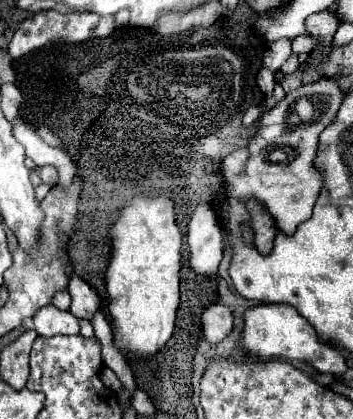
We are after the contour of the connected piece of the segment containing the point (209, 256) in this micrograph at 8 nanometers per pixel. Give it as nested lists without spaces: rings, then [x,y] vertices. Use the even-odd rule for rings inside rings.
[[[201,201],[189,221],[187,233],[189,265],[199,275],[219,275],[219,261],[223,257],[223,235],[217,223],[215,209],[209,201]]]

